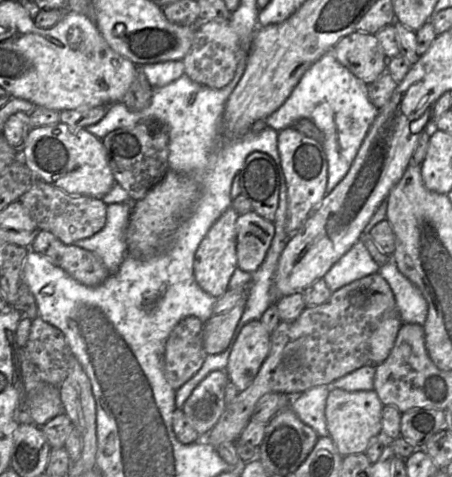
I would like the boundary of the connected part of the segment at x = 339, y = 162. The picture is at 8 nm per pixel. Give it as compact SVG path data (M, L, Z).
M332 50L325 53L304 73L289 97L265 122L279 132L292 127L298 119L306 118L323 132L322 147L328 164L328 194L350 170L379 111L369 100L368 85L339 63Z

